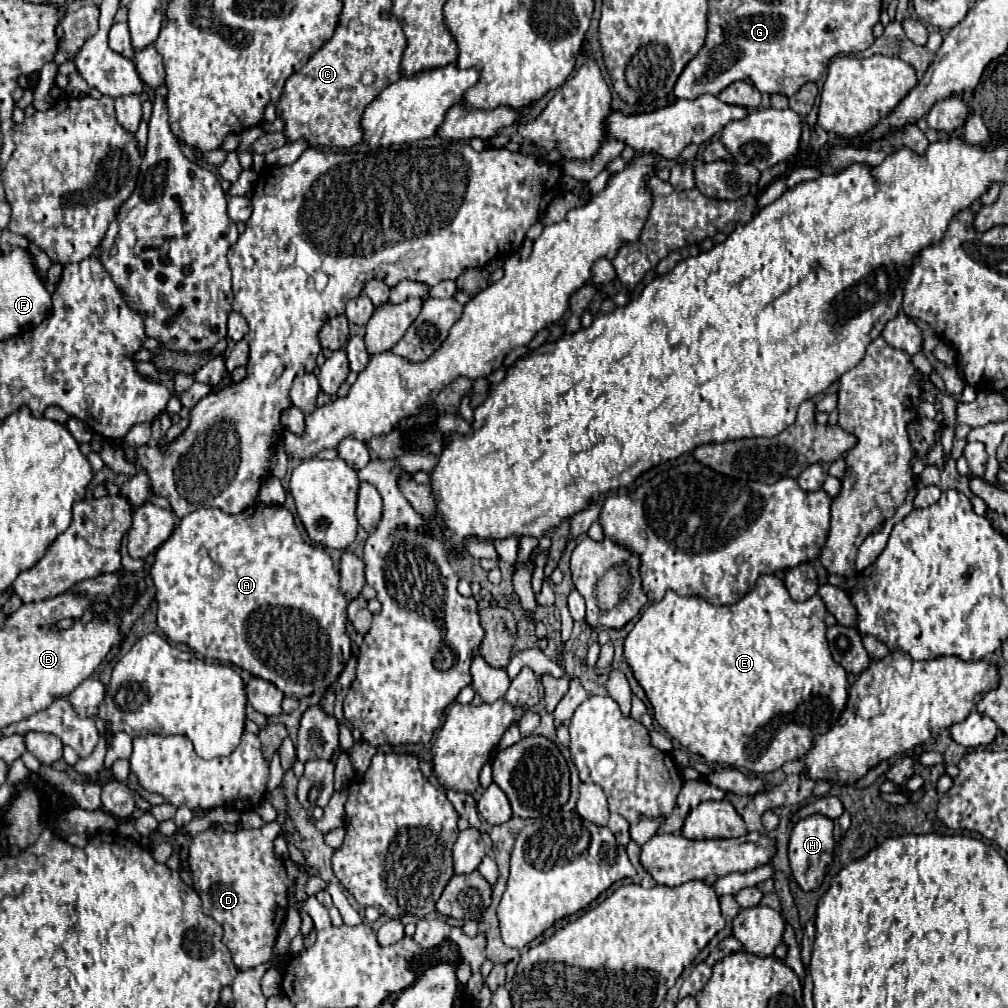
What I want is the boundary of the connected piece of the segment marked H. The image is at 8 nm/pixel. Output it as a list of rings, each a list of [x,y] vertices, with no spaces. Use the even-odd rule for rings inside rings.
[[[811,814],[807,818],[801,818],[793,832],[791,832],[791,840],[789,840],[789,862],[791,862],[791,870],[793,870],[793,878],[797,880],[797,884],[805,890],[811,892],[815,890],[827,872],[827,866],[833,862],[833,850],[835,850],[835,838],[833,838],[833,820],[823,816],[823,814]]]

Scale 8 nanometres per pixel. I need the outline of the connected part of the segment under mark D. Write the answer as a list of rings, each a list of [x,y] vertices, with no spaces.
[[[279,822],[223,834],[209,828],[193,836],[189,846],[191,874],[195,890],[203,900],[203,912],[223,928],[223,944],[231,950],[239,970],[253,968],[271,958],[277,932],[287,914],[285,864],[273,852],[273,840],[279,832]]]

